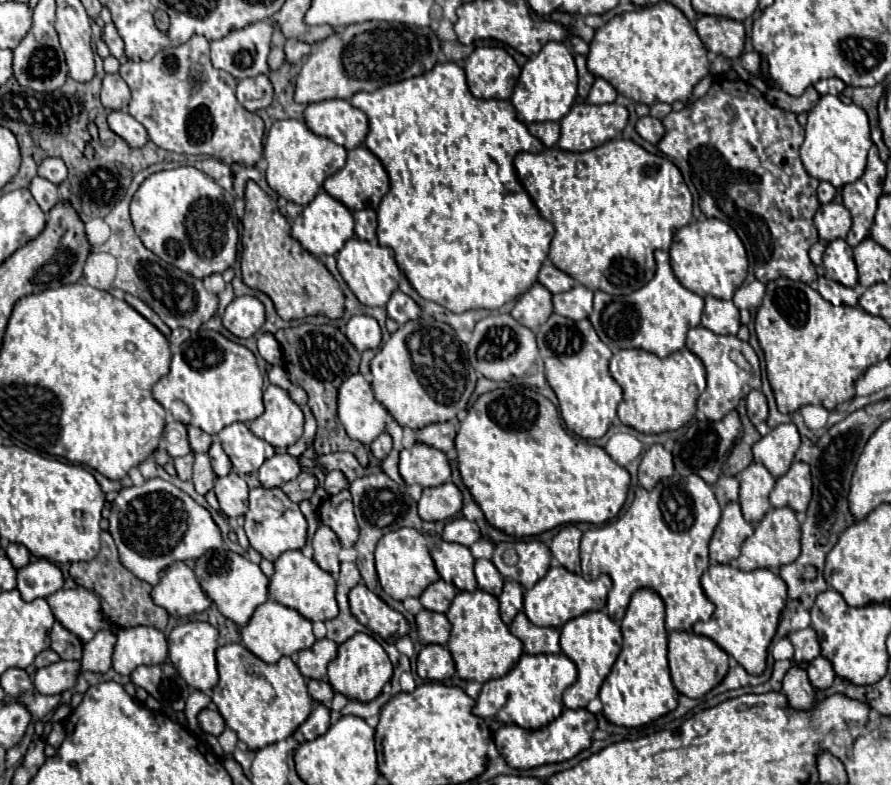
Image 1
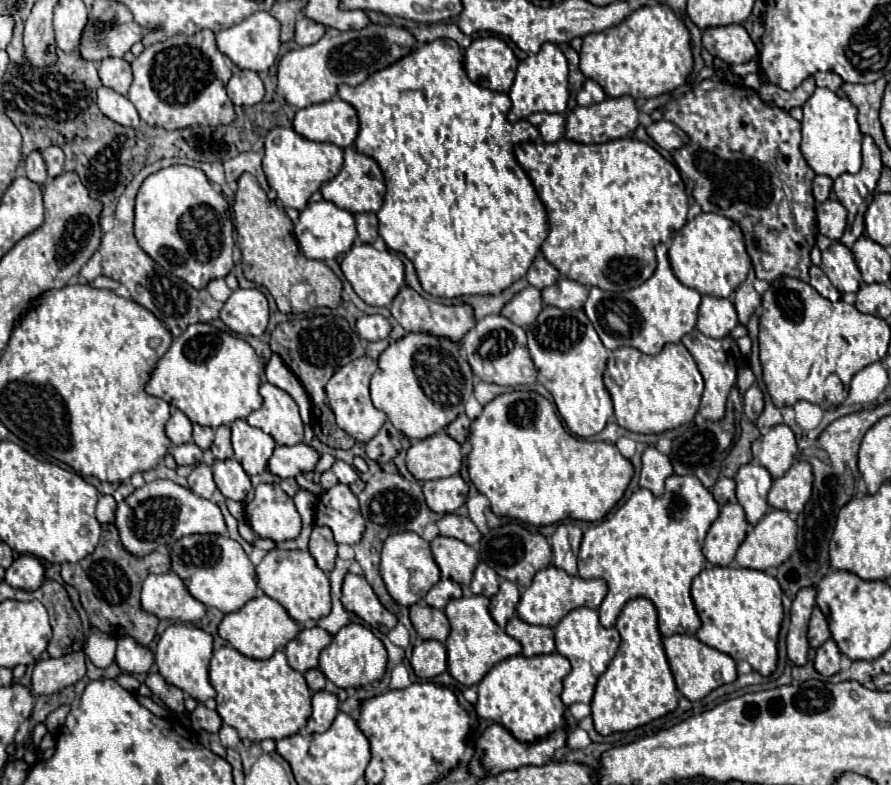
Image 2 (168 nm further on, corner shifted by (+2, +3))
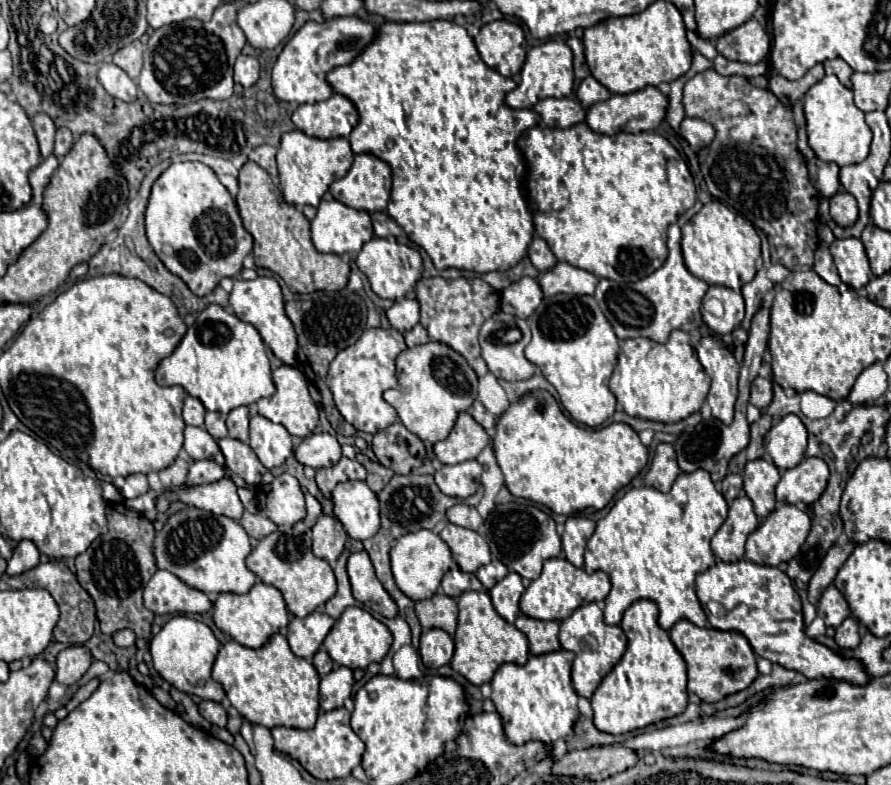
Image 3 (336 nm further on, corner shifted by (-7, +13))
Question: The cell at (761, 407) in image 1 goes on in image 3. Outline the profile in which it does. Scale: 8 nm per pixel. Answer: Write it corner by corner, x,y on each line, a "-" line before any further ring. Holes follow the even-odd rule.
757,376
755,380
753,380
753,384
751,384
751,404
753,406
757,406
759,410
763,410
763,408
767,408
769,404
771,404
771,400
773,400
773,388
771,388
771,382
767,380
767,378
761,378
761,376

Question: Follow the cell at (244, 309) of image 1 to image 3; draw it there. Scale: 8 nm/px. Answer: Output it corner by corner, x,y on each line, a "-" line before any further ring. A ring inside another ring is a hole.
235,278
235,288
229,294
229,304
239,320
253,324
263,342
271,348
271,352
283,362
283,364
295,364
295,352
297,352
297,334
293,330
291,320
285,316
285,302
281,294
281,286
275,278
255,278
255,280
243,280

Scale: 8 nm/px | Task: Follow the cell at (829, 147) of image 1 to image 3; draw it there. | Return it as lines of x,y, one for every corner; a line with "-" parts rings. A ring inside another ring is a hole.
825,76
813,84
803,100
809,146
819,160
835,162
837,166
863,162
871,146
871,130
865,124
863,112
853,102
853,90
845,88
835,76

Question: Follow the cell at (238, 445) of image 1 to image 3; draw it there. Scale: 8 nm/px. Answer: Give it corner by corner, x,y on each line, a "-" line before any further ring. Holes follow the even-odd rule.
259,414
251,418
249,426
249,446
259,456
265,468
281,466
293,454
293,436
285,430
285,426
275,424

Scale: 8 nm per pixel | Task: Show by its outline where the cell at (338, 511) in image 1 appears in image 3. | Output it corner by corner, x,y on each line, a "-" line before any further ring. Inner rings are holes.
343,482
333,490
333,514
341,520
347,534
367,540
379,530
379,500
365,482

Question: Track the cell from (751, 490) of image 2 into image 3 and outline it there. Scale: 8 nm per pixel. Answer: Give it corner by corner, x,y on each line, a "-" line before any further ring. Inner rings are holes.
767,458
751,460
743,470
743,488
753,502
755,514
765,518
775,510
775,486
781,474
777,466

